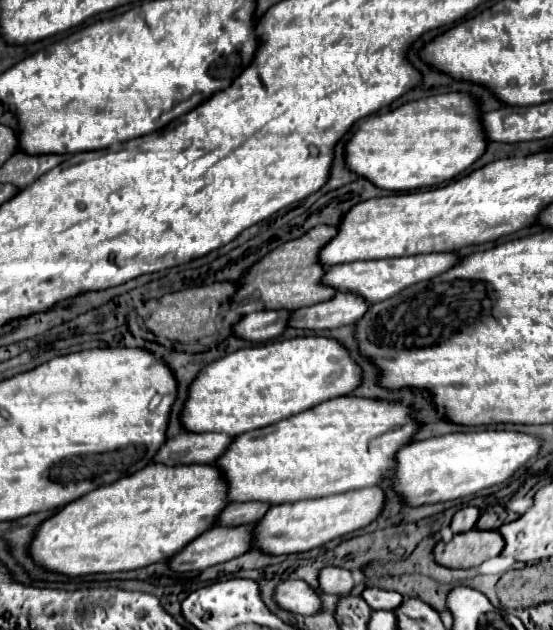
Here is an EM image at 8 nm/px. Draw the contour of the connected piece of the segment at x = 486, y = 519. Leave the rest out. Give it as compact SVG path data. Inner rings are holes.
M492 505L482 513L482 517L478 519L476 527L494 531L494 529L500 529L502 523L508 523L508 509L502 507L502 505Z

